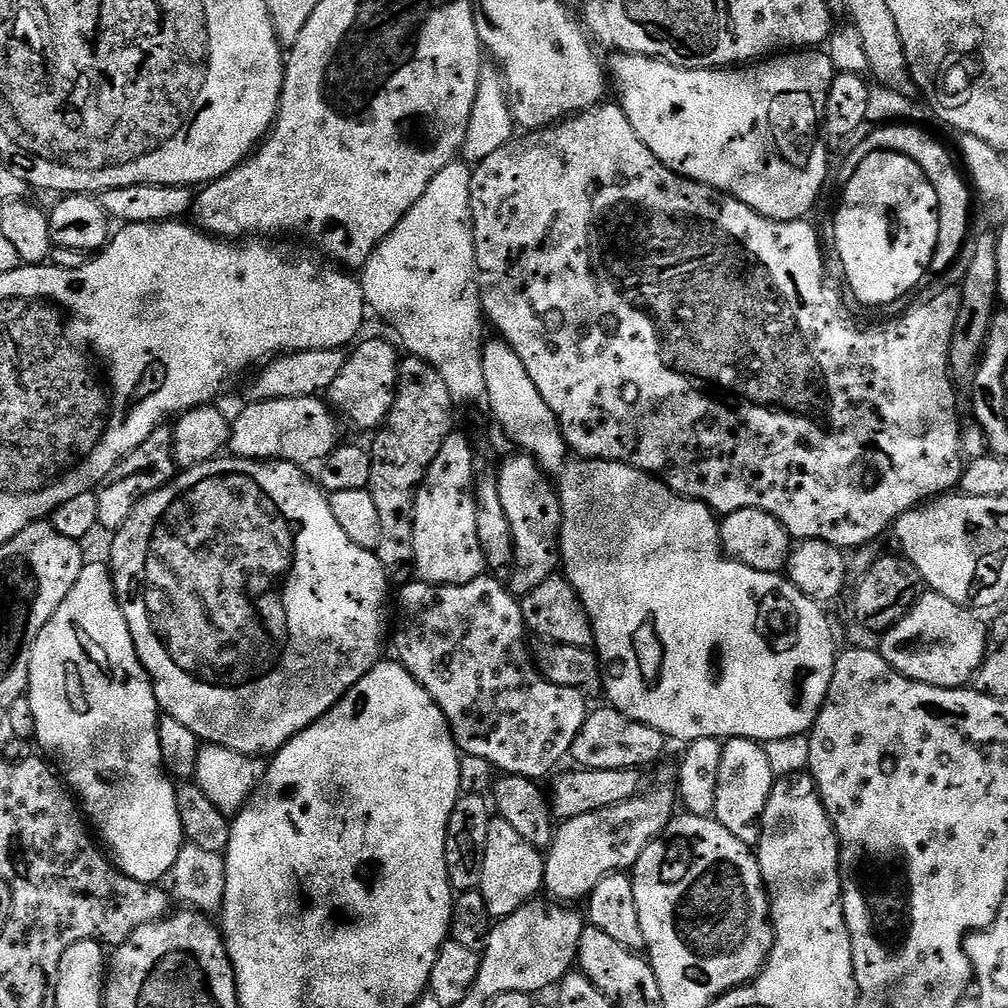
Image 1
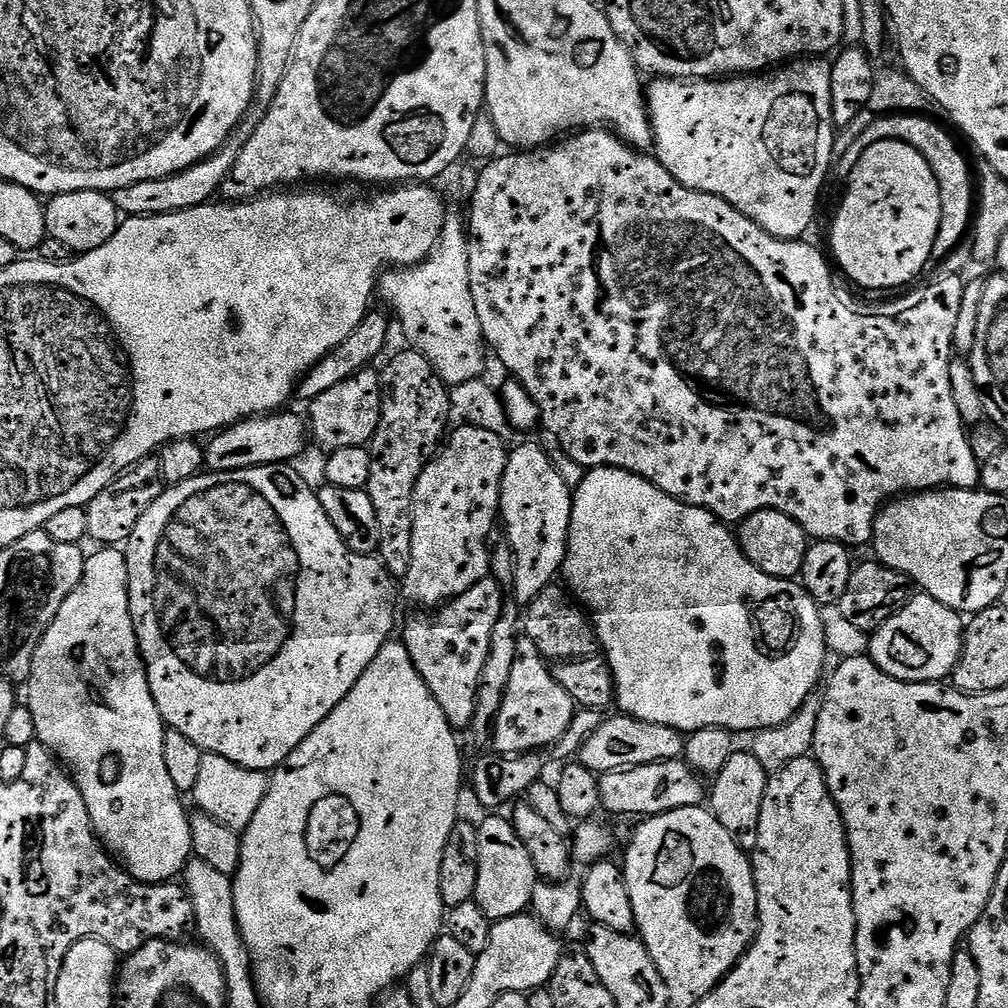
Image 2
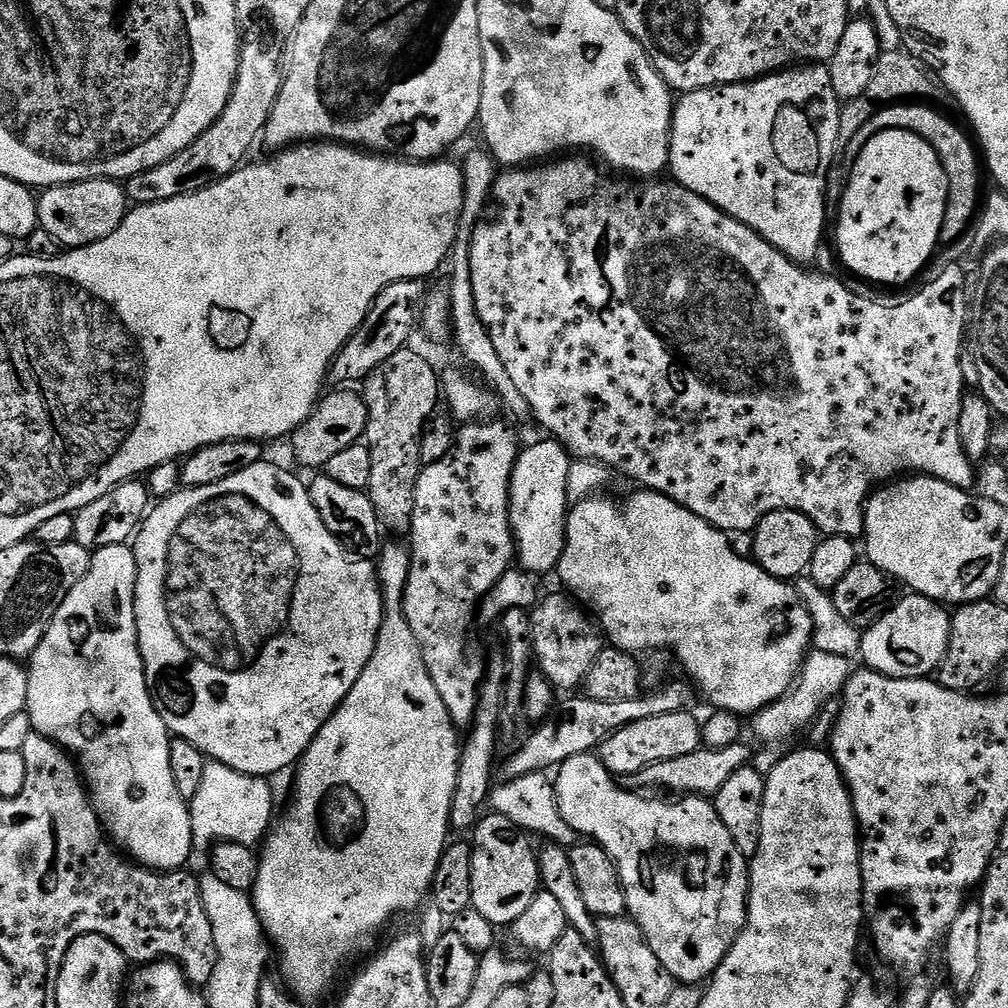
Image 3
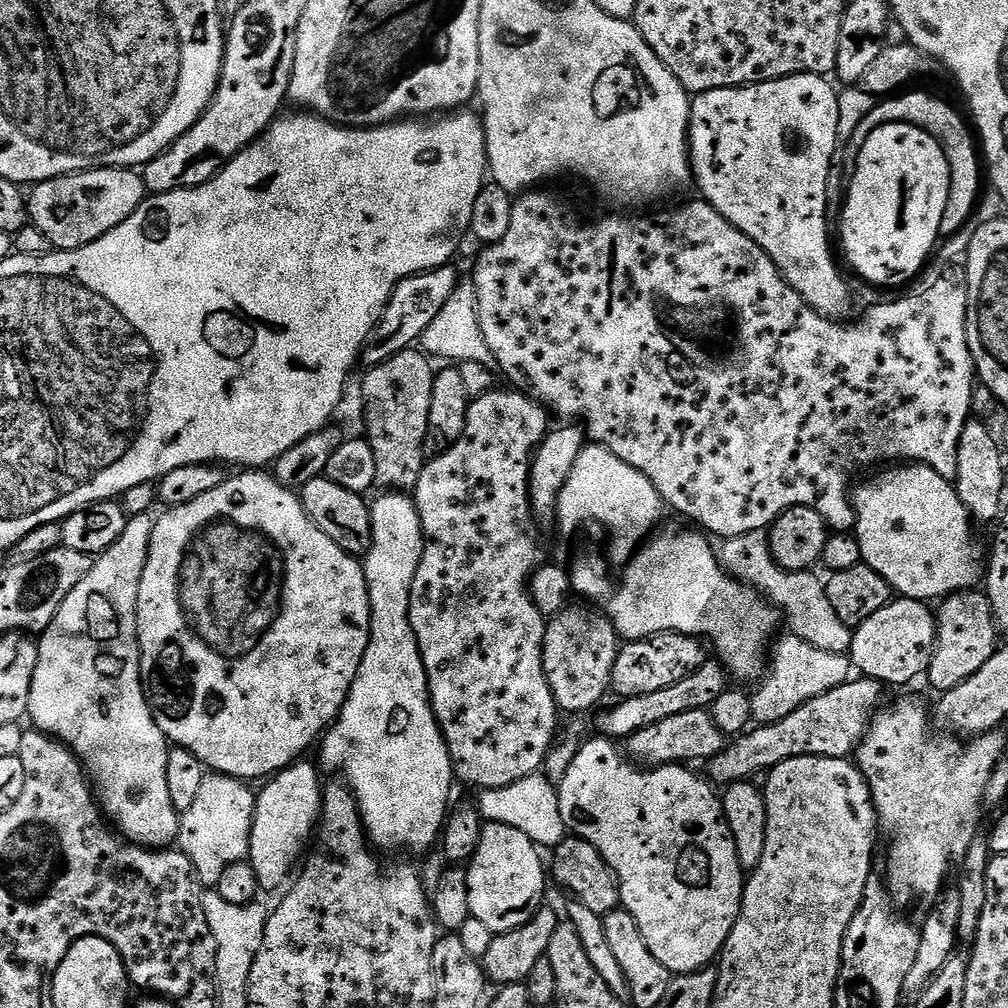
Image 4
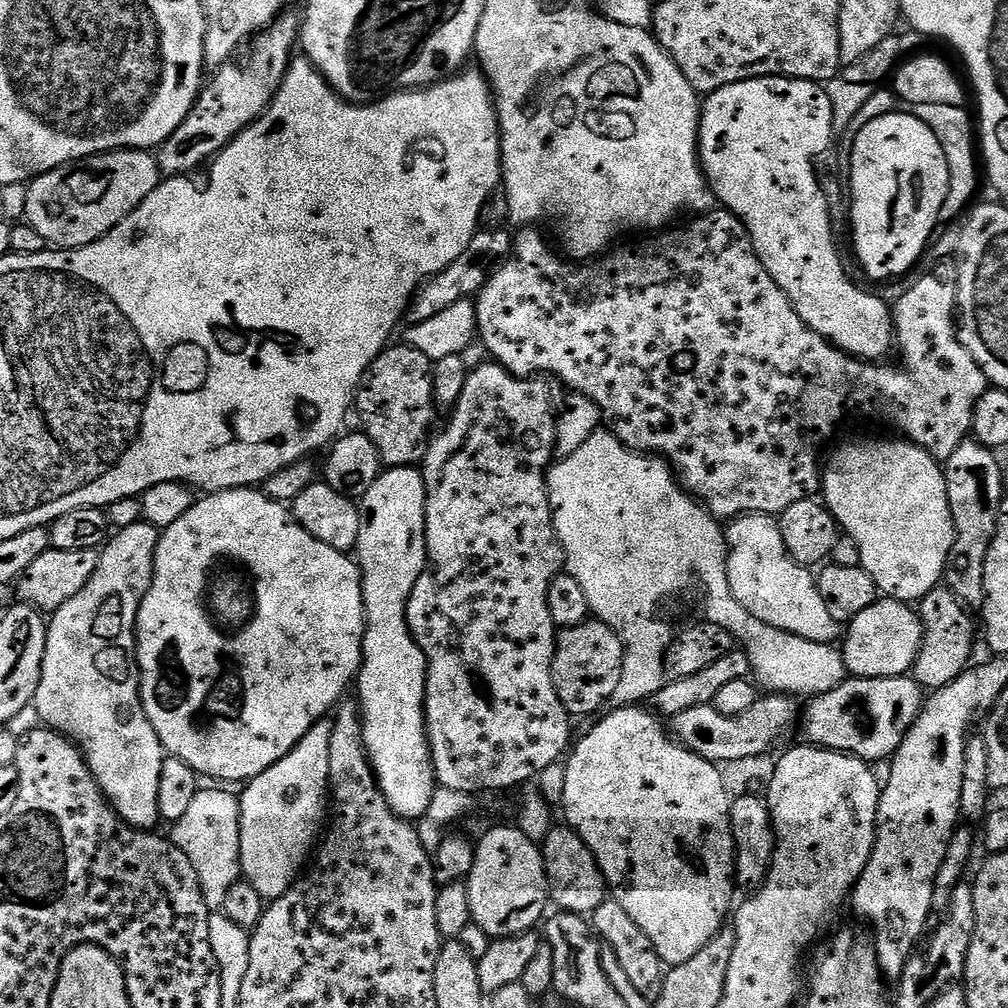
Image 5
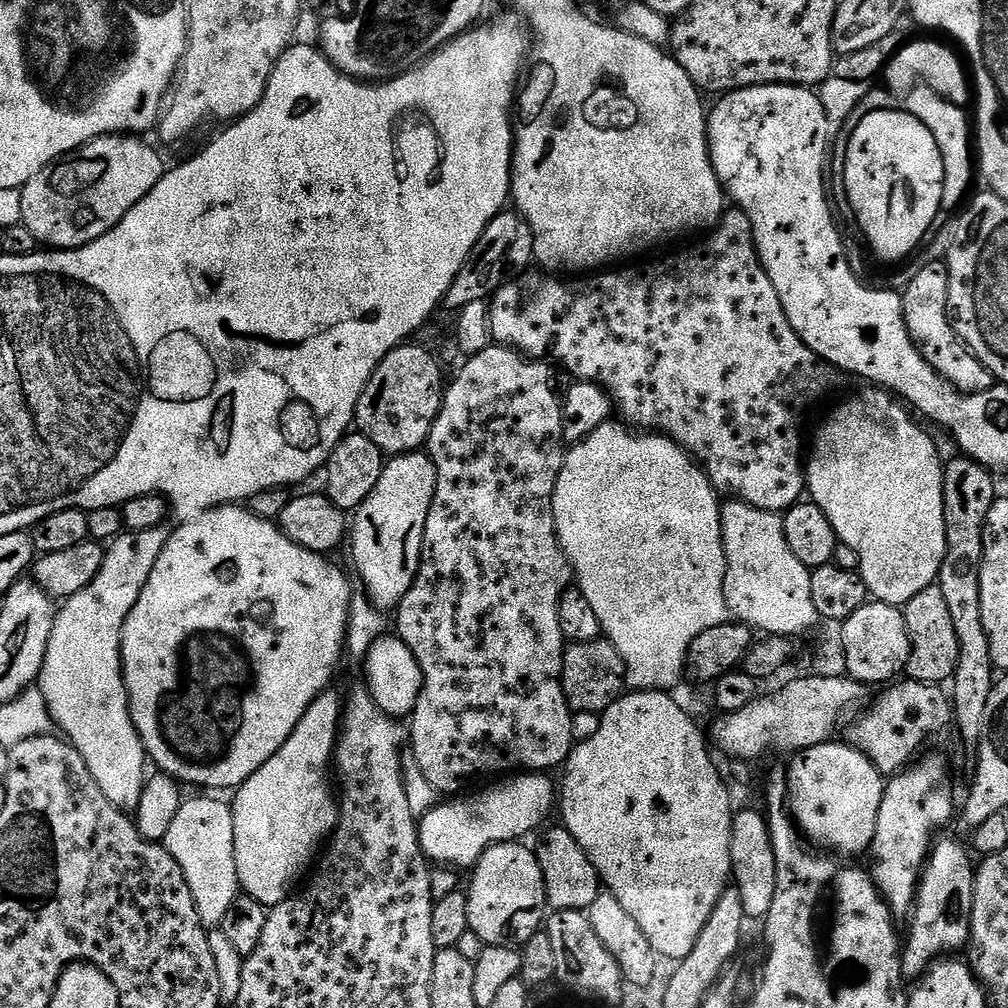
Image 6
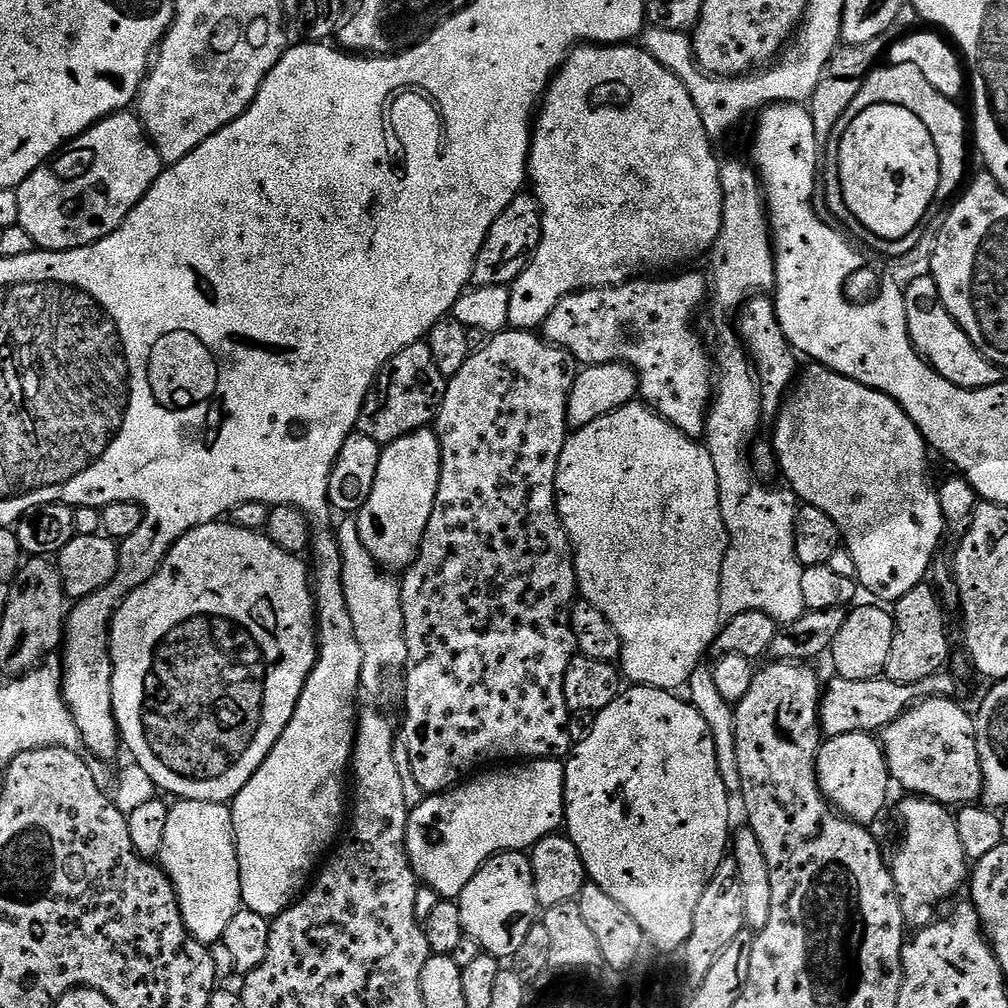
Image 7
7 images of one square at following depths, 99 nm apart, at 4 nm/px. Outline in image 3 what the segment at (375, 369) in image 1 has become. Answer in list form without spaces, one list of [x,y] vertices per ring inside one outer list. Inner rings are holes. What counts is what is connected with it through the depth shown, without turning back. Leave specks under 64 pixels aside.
[[[352,390],[332,391],[336,392],[329,391],[308,421],[290,437],[292,452],[304,468],[327,469],[330,458],[335,458],[339,452],[346,450],[346,446],[361,443],[368,431],[368,404],[363,395],[359,391],[348,392]]]

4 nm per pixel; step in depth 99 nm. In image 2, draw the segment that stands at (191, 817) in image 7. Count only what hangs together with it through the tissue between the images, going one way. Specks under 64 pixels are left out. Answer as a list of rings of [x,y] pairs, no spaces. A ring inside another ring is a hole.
[[[209,752],[202,758],[202,767],[198,770],[198,782],[194,782],[191,799],[196,799],[195,807],[201,812],[218,818],[222,826],[230,826],[230,830],[243,833],[250,826],[258,806],[262,806],[262,798],[268,793],[269,773],[258,770],[246,770],[230,758],[222,758]]]

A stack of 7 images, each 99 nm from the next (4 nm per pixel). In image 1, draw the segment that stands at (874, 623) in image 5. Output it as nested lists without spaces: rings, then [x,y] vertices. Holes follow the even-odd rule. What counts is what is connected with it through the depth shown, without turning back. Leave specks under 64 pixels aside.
[[[925,591],[893,628],[883,633],[879,653],[895,672],[939,688],[963,688],[975,677],[988,654],[986,624],[970,608],[950,602],[942,594]]]

